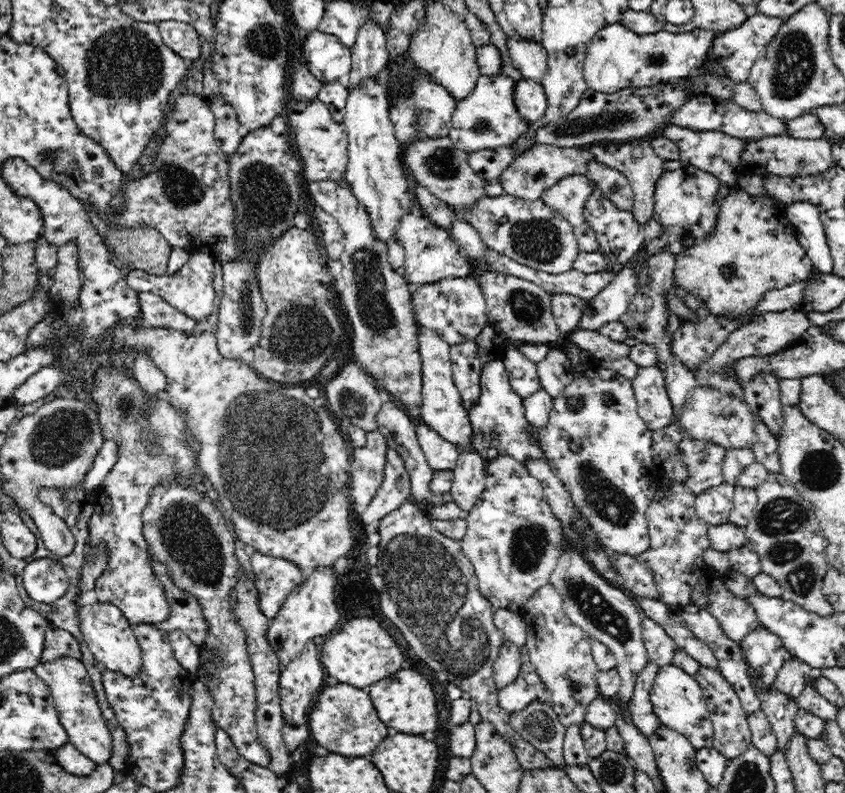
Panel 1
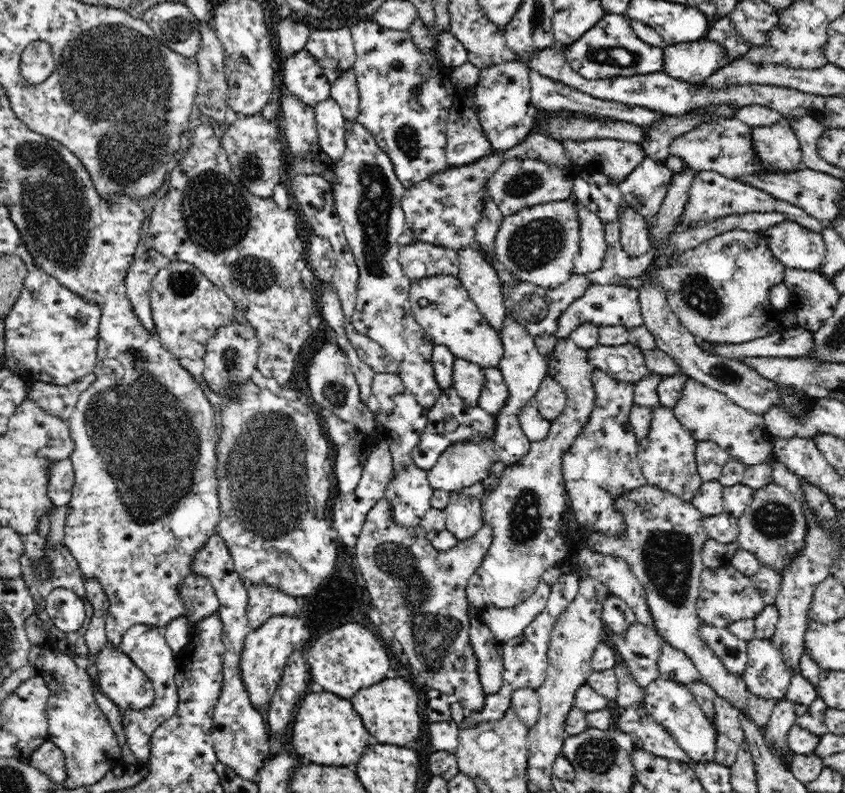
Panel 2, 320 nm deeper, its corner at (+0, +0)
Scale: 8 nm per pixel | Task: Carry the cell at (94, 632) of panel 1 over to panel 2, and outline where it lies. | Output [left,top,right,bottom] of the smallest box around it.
[95,641,155,712]

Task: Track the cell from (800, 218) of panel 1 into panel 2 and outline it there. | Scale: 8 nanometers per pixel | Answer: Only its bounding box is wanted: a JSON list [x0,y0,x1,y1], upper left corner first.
[765,219,826,271]

